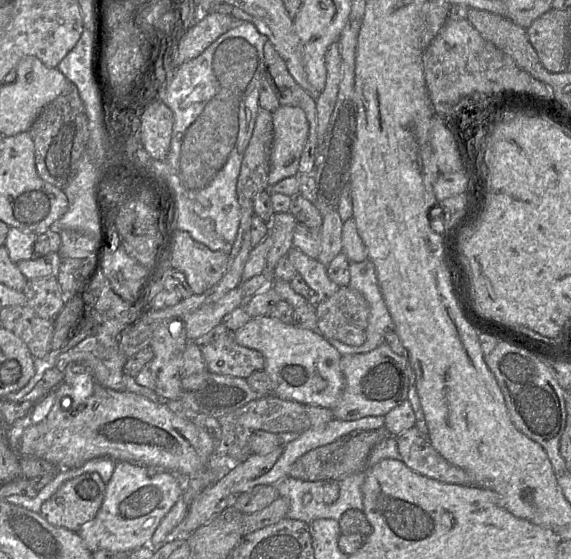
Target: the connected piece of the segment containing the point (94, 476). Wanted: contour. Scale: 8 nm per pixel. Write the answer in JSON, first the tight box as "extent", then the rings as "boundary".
{"extent":[40,472,106,532],"boundary":[[[97,472],[81,474],[64,482],[40,508],[40,515],[51,525],[78,532],[101,507],[106,484]]]}

